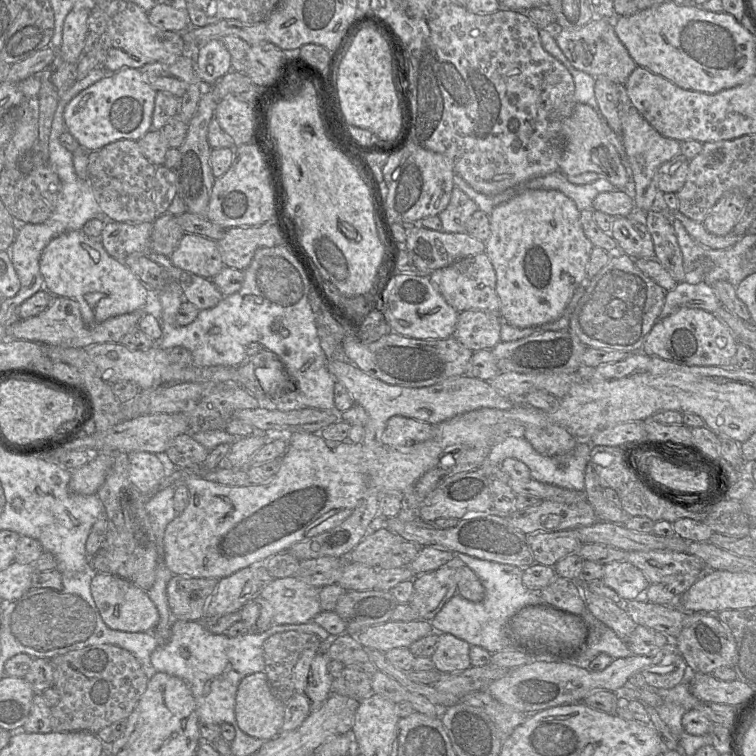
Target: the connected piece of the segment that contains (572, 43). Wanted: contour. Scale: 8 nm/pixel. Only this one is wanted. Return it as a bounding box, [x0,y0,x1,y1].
[555,17,637,84]

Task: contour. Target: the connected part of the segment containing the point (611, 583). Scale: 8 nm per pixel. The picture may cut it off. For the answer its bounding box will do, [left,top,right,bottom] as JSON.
[602,560,650,602]

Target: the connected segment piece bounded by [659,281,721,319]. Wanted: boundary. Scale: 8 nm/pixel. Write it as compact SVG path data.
M704 281L697 284L679 282L672 290L666 292L659 319L669 316L680 308L699 308L714 313L720 306L712 285Z

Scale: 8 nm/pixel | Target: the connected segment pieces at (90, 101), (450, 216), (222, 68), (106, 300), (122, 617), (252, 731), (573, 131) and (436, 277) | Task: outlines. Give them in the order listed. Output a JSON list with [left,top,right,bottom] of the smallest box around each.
[[64,68,157,152],[438,186,480,233],[195,38,231,86],[39,229,149,326],[91,573,159,632],[235,672,285,741],[560,103,631,189],[429,252,500,314]]

